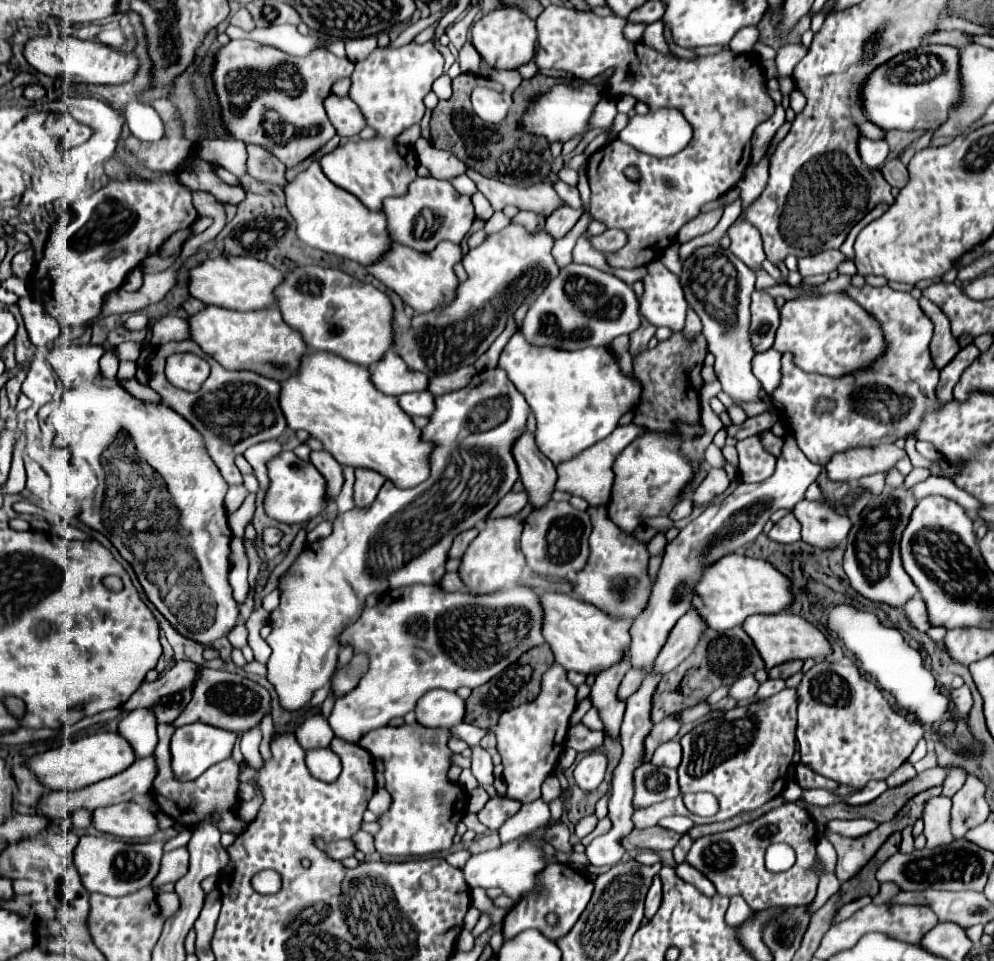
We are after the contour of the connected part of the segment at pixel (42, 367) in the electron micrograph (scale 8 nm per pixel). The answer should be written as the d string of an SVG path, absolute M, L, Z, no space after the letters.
M34 359L30 363L28 377L22 383L22 393L38 405L52 401L52 397L56 393L56 379L54 379L54 371L48 361Z

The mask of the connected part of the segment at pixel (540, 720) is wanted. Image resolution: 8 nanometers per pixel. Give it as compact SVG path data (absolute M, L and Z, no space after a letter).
M554 663L542 677L540 695L522 705L514 707L510 711L504 711L500 715L500 721L494 729L497 745L496 748L504 767L502 777L508 785L508 797L518 799L522 803L534 801L540 797L540 785L542 781L554 773L560 753L564 749L566 731L570 725L570 715L576 709L576 687L568 681L566 669L558 663Z

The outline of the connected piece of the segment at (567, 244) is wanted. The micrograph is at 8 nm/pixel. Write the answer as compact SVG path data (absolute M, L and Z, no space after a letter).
M586 213L586 215L578 221L578 225L574 227L574 231L570 231L566 237L562 237L562 239L558 239L558 241L554 243L552 255L554 255L554 261L558 263L558 267L566 267L568 263L572 263L572 249L574 249L574 245L576 245L576 239L584 233L584 229L588 227L588 223L590 223L590 213Z

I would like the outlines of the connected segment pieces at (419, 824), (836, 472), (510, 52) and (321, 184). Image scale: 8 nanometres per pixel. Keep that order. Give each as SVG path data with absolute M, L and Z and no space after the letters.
M420 723L400 727L380 727L368 731L358 745L372 757L380 757L386 765L386 791L392 795L392 805L386 815L376 821L380 831L374 835L376 851L390 857L426 857L448 851L456 835L456 825L466 813L466 793L458 783L448 779L454 753L448 749L452 729L422 727Z
M876 445L876 447L856 447L834 455L828 463L828 477L832 481L852 481L864 475L874 475L888 471L906 453L896 445Z
M496 9L480 17L472 27L472 45L488 61L488 65L498 69L516 69L534 57L536 47L536 23L524 11L518 9Z
M312 161L306 171L298 173L292 181L288 181L284 187L284 195L286 207L298 223L296 233L302 243L338 257L358 261L360 265L370 265L378 261L390 249L392 239L384 213L366 209L352 193L328 181L318 161Z

